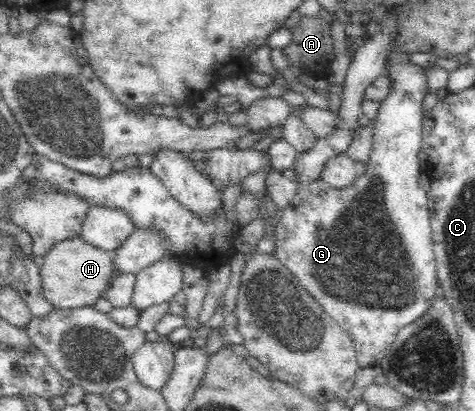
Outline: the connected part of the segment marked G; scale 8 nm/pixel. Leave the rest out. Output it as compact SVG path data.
M394 27L393 31L387 34L387 50L383 64L384 74L382 76L386 77L386 81L388 81L388 90L378 101L378 110L376 110L376 116L373 118L372 132L375 141L367 162L366 172L362 176L358 176L352 186L344 189L331 187L322 178L308 183L299 183L294 196L284 206L282 218L278 222L276 234L273 237L273 253L275 257L280 259L284 266L296 274L304 289L320 304L320 307L325 312L328 312L349 333L360 369L376 366L389 353L391 345L395 342L400 330L423 318L434 308L435 303L442 298L440 296L439 275L434 254L428 193L420 185L420 171L424 168L420 166L420 158L418 158L418 154L420 154L423 146L424 98L429 93L428 78L426 76L427 69L422 68L418 62L414 62L412 60L412 52L406 50L404 46L398 46L398 40L400 40L400 34L398 34L397 27Z

